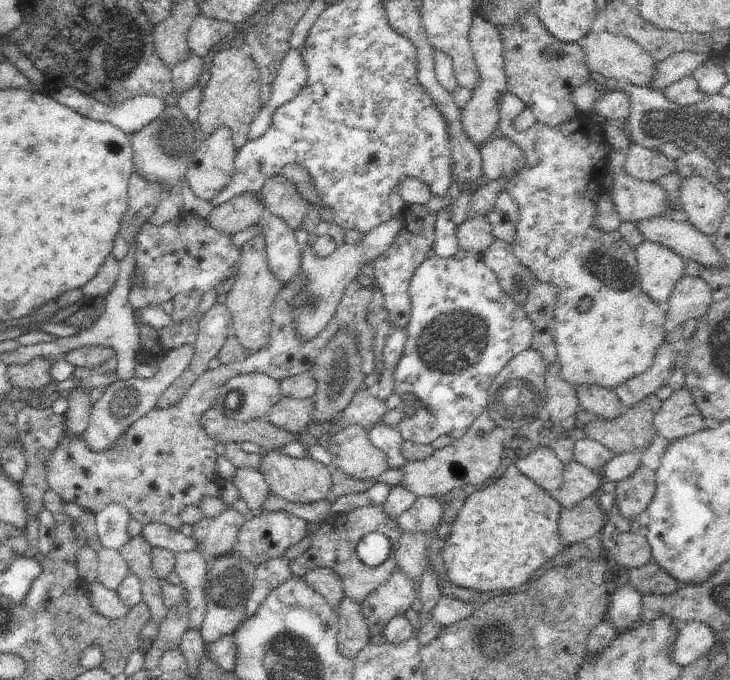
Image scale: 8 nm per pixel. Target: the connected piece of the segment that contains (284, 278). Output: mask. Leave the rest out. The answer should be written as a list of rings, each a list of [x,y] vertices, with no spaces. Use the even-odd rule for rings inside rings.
[[[272,215],[266,221],[266,250],[269,269],[274,276],[285,286],[290,284],[301,272],[303,246],[296,241],[296,236],[288,228],[285,220]]]

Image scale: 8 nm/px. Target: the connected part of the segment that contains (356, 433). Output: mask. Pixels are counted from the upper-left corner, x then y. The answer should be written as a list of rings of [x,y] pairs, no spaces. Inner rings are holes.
[[[361,426],[339,430],[324,446],[332,456],[331,470],[340,469],[346,476],[376,481],[389,468],[387,456],[370,442],[369,433]]]

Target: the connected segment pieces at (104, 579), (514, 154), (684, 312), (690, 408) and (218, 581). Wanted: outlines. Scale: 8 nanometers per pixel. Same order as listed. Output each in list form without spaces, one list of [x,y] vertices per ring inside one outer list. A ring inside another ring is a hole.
[[[102,547],[97,551],[97,581],[108,590],[115,591],[131,573],[122,553],[112,547]]]
[[[493,139],[480,147],[483,175],[488,180],[515,177],[524,168],[525,152],[511,139]]]
[[[685,275],[674,287],[668,300],[667,318],[678,330],[686,320],[699,319],[713,302],[712,288],[702,277]]]
[[[686,386],[674,391],[668,399],[663,401],[654,417],[654,424],[657,434],[664,436],[670,442],[706,428],[704,418]]]
[[[234,554],[218,558],[213,565],[208,567],[208,578],[206,579],[207,609],[200,628],[205,650],[206,645],[211,645],[217,640],[233,634],[235,630],[245,621],[245,608],[252,592],[253,565]]]

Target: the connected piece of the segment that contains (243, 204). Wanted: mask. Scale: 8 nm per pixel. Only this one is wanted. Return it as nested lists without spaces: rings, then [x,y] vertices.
[[[246,191],[215,206],[207,222],[218,232],[230,236],[256,225],[263,220],[264,204],[261,205],[253,194]]]

